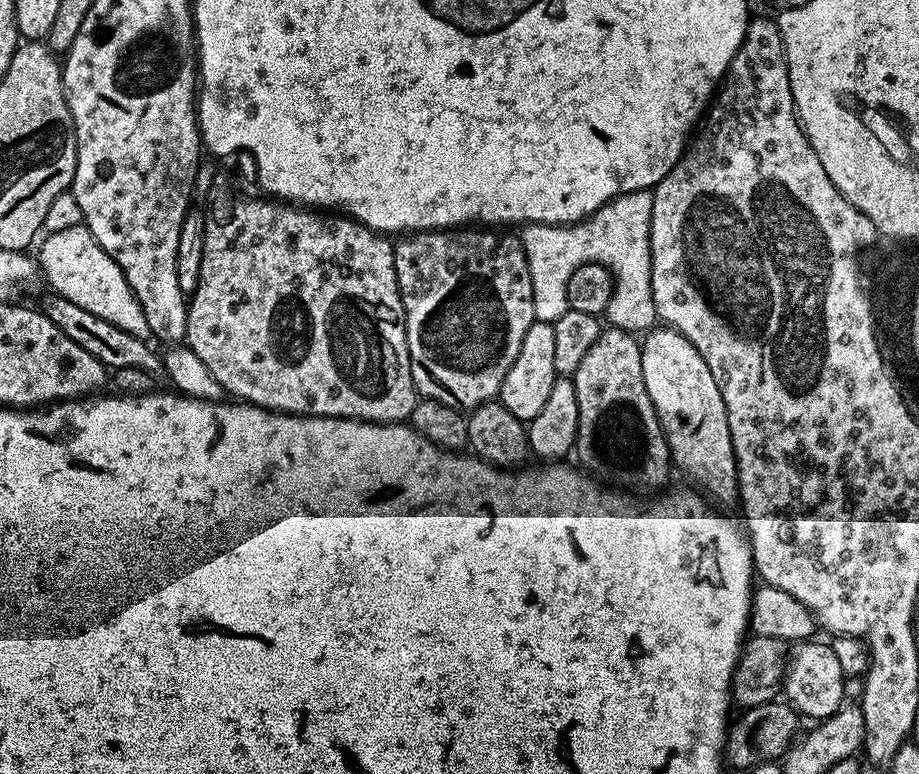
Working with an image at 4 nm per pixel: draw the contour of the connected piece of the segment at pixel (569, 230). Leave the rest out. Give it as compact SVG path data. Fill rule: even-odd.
M626 192L623 196L616 196L609 204L604 204L592 216L584 220L577 220L574 224L525 224L519 229L518 235L526 262L530 266L530 286L534 290L534 314L536 320L553 324L562 314L566 314L568 307L568 283L570 274L578 270L578 266L600 264L608 269L612 275L612 297L608 303L606 320L609 325L621 328L623 332L644 334L657 323L658 317L654 298L652 297L652 283L650 270L652 269L652 255L650 254L650 222L652 221L652 192Z

